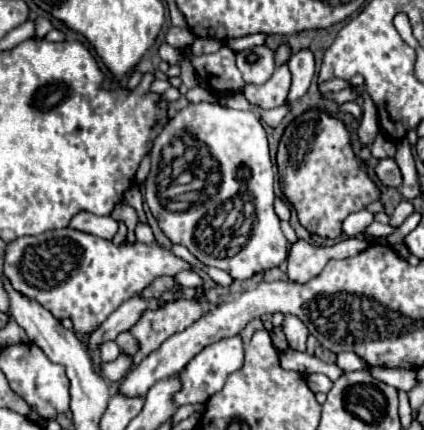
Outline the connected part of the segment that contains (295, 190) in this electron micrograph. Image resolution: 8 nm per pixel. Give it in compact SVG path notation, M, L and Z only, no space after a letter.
M307 111L285 129L277 151L277 165L283 195L297 209L301 225L313 235L339 237L343 219L353 211L365 209L381 195L353 153L345 125L325 113Z

